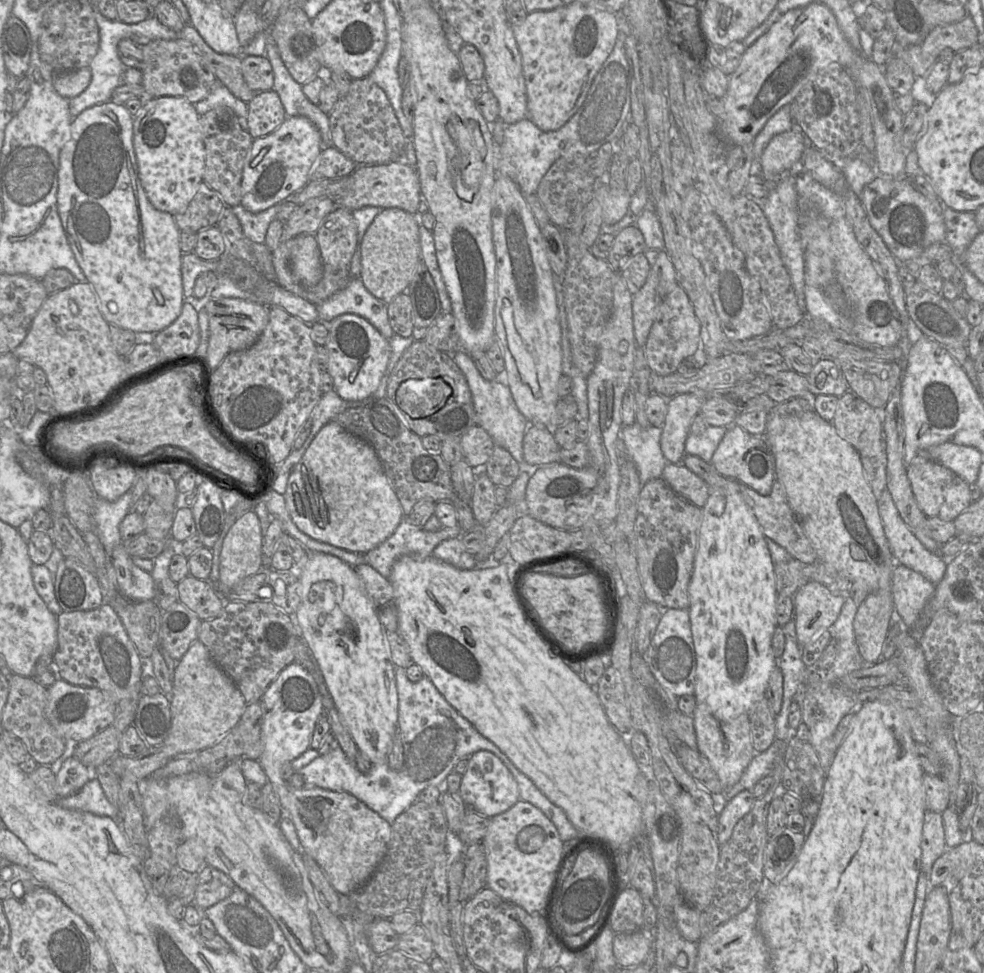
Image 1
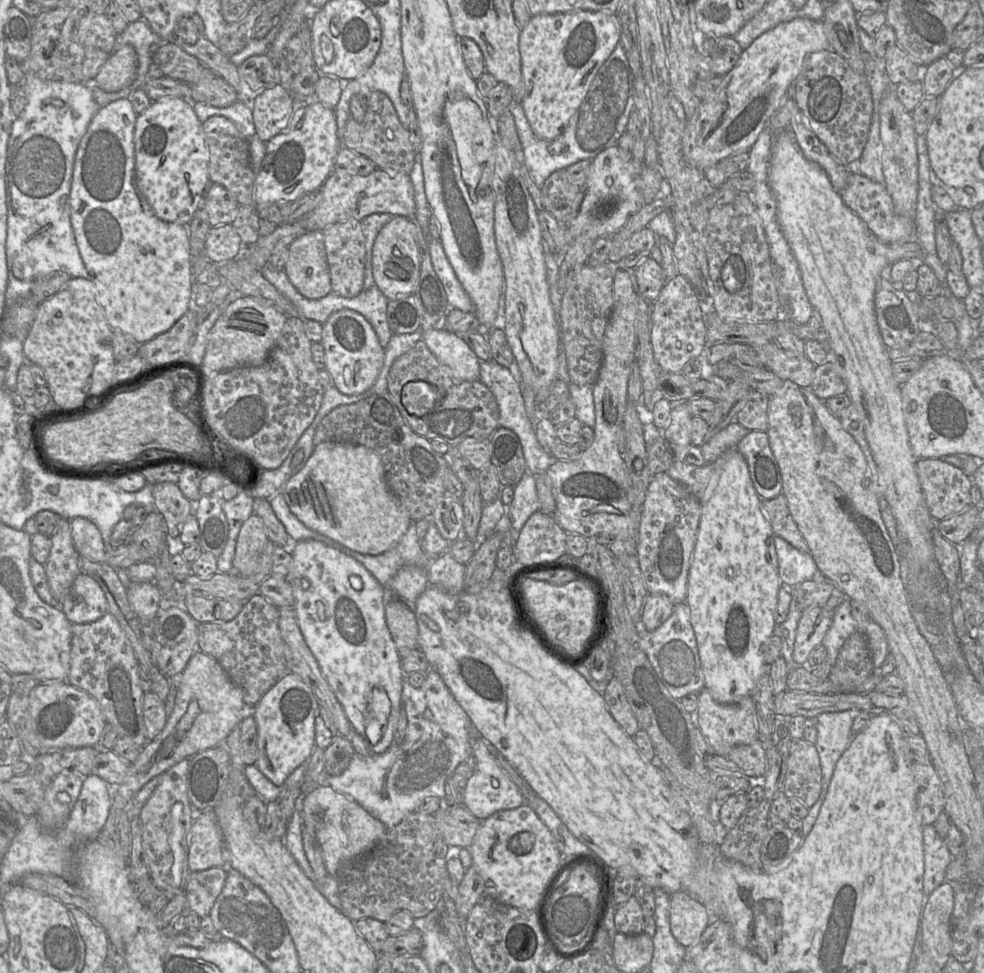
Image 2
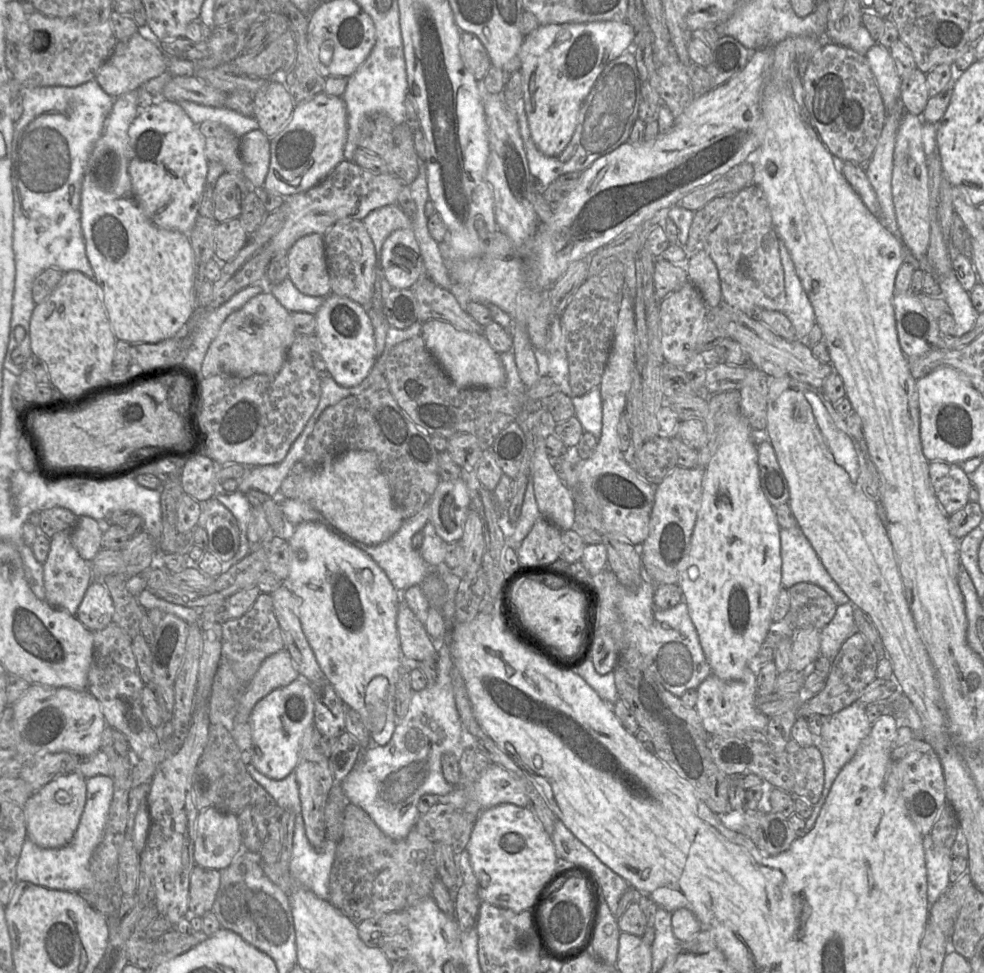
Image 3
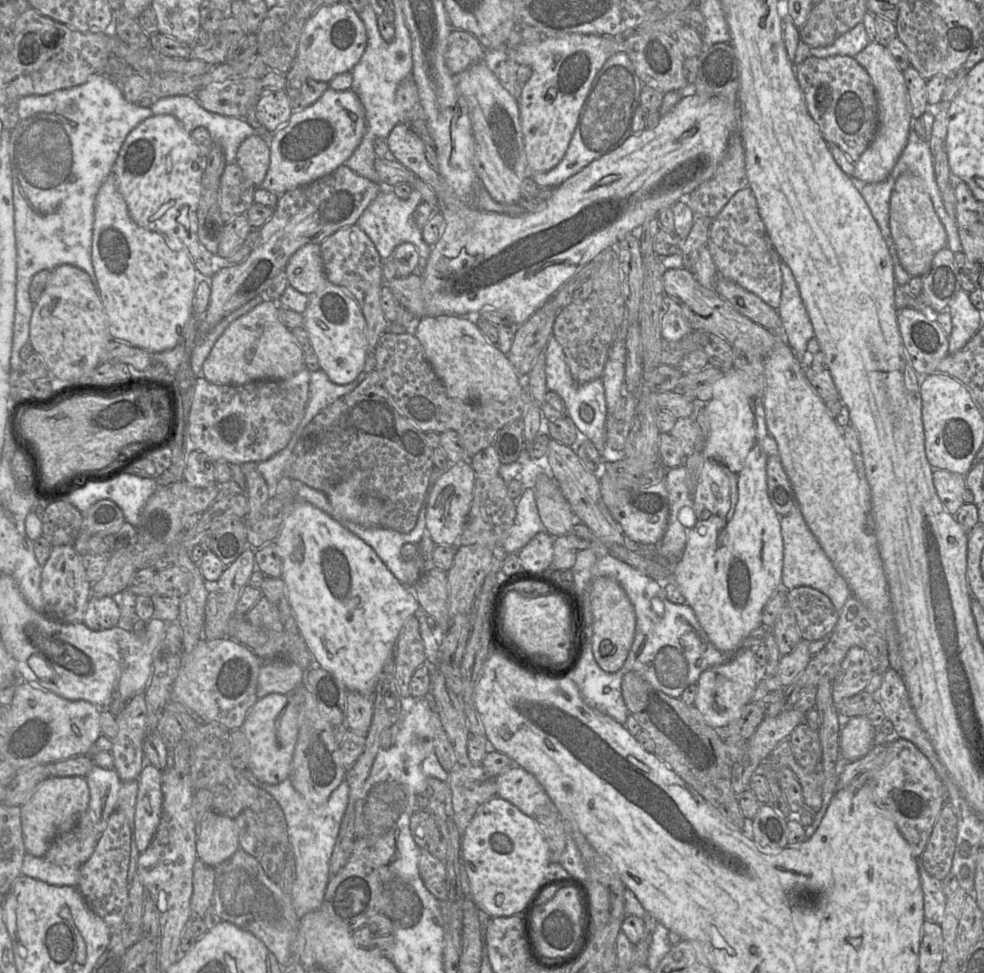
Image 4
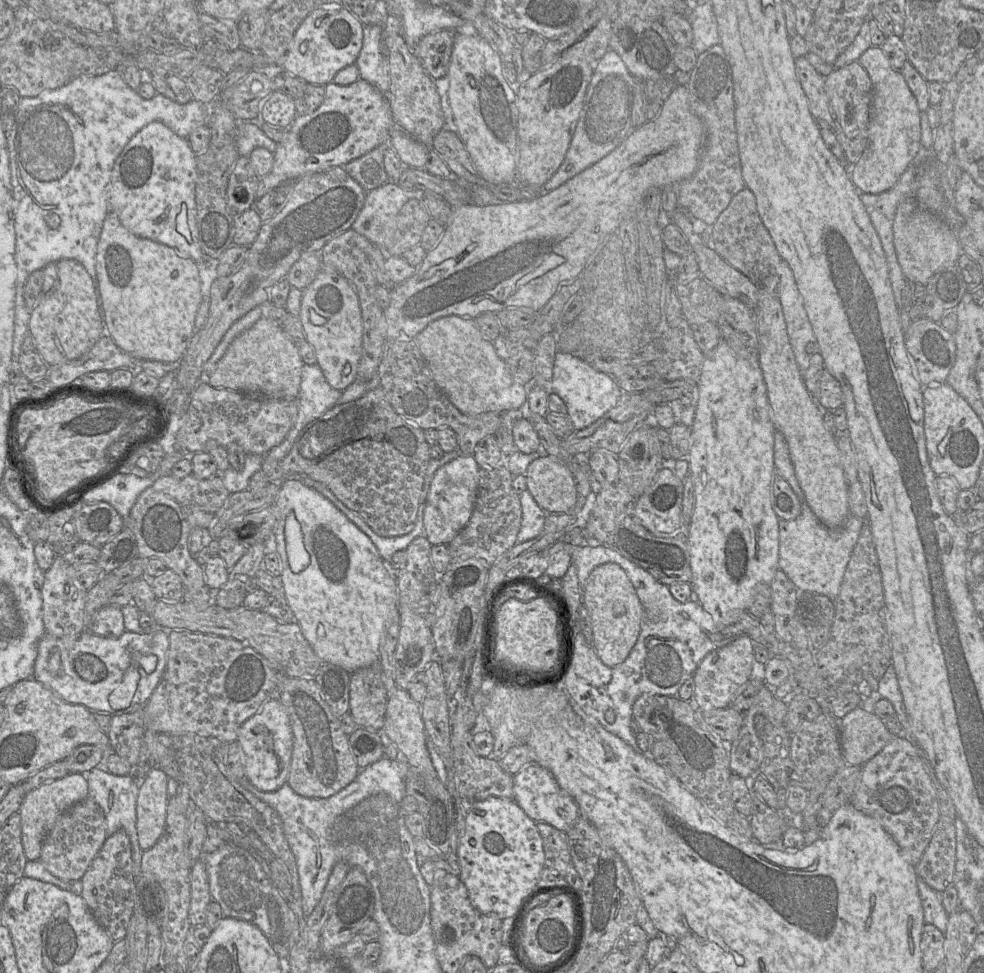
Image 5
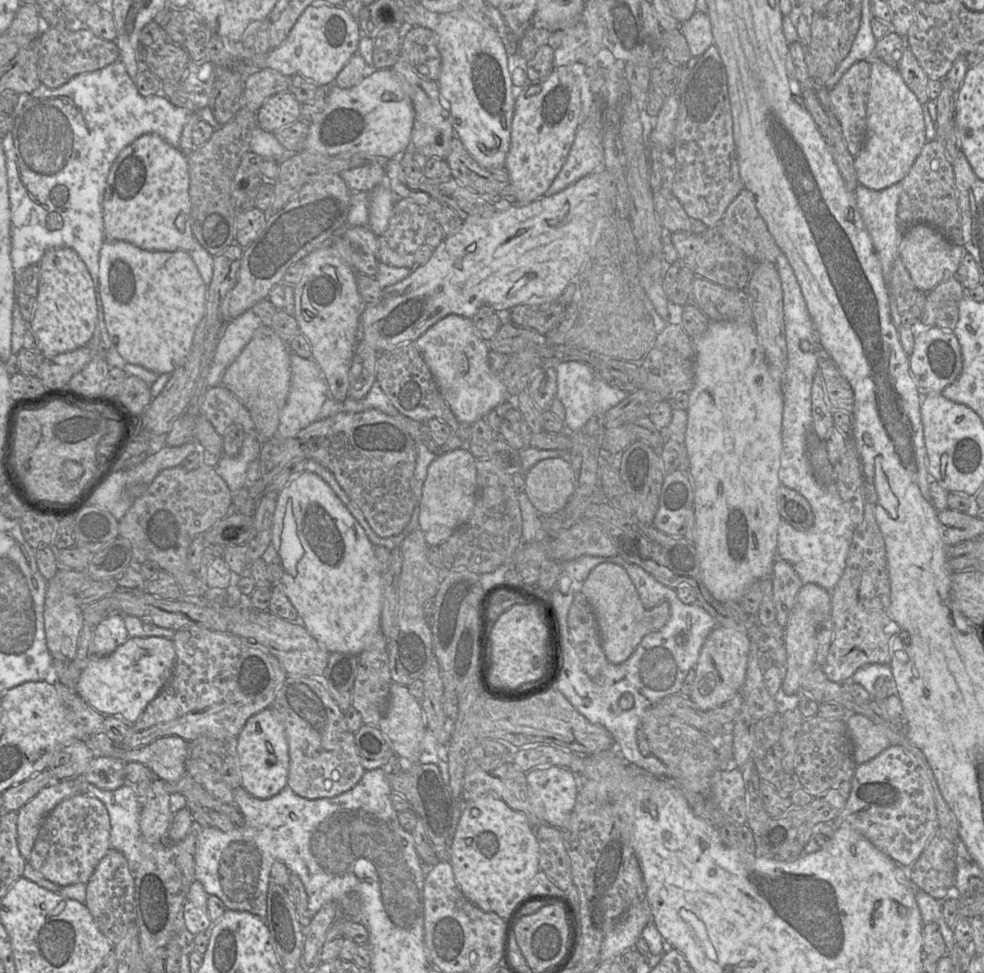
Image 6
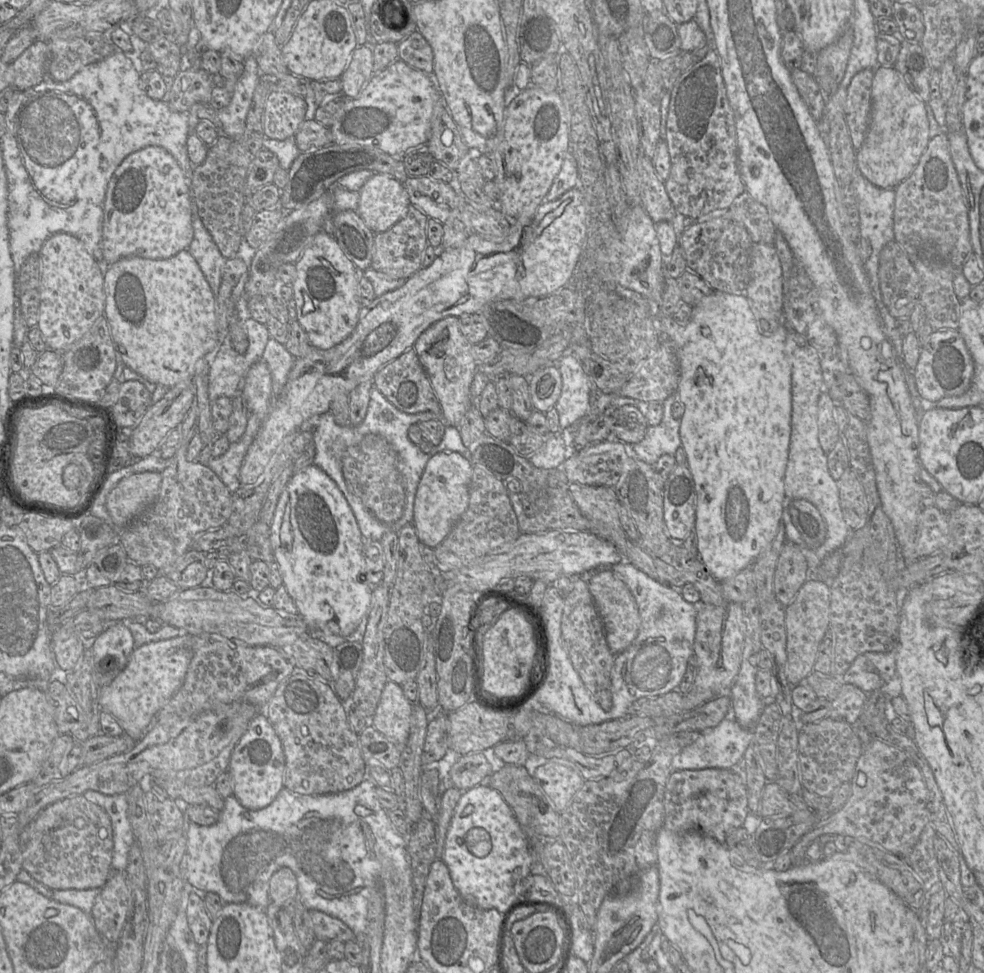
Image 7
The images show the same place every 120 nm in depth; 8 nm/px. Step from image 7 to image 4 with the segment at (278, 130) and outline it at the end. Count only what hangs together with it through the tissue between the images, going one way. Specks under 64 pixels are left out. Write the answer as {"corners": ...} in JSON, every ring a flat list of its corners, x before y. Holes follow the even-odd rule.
{"corners":[[285,90,263,93,255,104,259,120,269,133,286,124,294,111]]}

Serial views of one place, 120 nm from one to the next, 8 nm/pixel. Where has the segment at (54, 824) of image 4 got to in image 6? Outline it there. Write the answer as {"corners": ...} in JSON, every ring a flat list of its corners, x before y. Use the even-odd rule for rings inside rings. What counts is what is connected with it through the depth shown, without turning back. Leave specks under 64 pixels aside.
{"corners":[[82,777,54,781,18,810,17,844,26,861,30,858,44,819,63,800,85,793,85,783]]}

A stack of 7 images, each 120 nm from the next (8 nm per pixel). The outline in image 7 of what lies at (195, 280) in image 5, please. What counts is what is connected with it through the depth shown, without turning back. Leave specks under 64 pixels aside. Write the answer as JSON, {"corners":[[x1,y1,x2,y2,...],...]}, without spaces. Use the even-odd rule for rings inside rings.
{"corners":[[184,249,167,259,147,259,142,257,127,257,120,259,114,264,109,265,104,270,104,284,105,284,105,308,104,313,107,318,112,340,117,351,120,353,125,365,136,373,144,377,150,382,157,385,163,385,167,388,172,388,180,383,191,383,195,373,195,367,198,360,204,357,210,357,214,360,218,352,218,335,217,335,217,321,215,314,215,296,203,274,195,258]]}

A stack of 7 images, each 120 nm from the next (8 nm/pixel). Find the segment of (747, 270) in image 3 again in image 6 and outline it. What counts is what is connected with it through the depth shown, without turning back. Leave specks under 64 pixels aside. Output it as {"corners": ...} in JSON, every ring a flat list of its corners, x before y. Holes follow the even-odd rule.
{"corners":[[746,188,727,207,720,221,720,231,755,263,777,262,781,251,757,211,754,195]]}

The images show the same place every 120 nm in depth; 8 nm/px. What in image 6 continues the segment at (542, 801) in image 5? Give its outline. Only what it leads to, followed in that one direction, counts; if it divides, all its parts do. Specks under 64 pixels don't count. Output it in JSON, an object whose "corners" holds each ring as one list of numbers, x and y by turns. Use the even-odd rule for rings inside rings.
{"corners":[[550,766,526,772,531,792,540,799,545,812,545,823,561,829,574,809,579,791,579,778,569,769]]}

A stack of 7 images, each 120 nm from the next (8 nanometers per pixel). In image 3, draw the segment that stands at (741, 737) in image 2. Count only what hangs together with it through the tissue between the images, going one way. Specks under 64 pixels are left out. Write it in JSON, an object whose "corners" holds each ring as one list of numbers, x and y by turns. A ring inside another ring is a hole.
{"corners":[[749,666,739,680,724,681,709,675,697,688,695,709,705,731,709,734,735,734,739,731,758,731,765,729,769,717,762,714,755,705,756,674]]}

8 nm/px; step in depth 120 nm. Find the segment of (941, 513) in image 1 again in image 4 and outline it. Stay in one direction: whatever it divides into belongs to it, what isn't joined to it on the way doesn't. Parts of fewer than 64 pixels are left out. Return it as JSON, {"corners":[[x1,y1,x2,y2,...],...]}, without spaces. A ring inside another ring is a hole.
{"corners":[[945,469,933,470,933,484,945,510,952,516,964,504,963,494,966,487,966,476]]}

